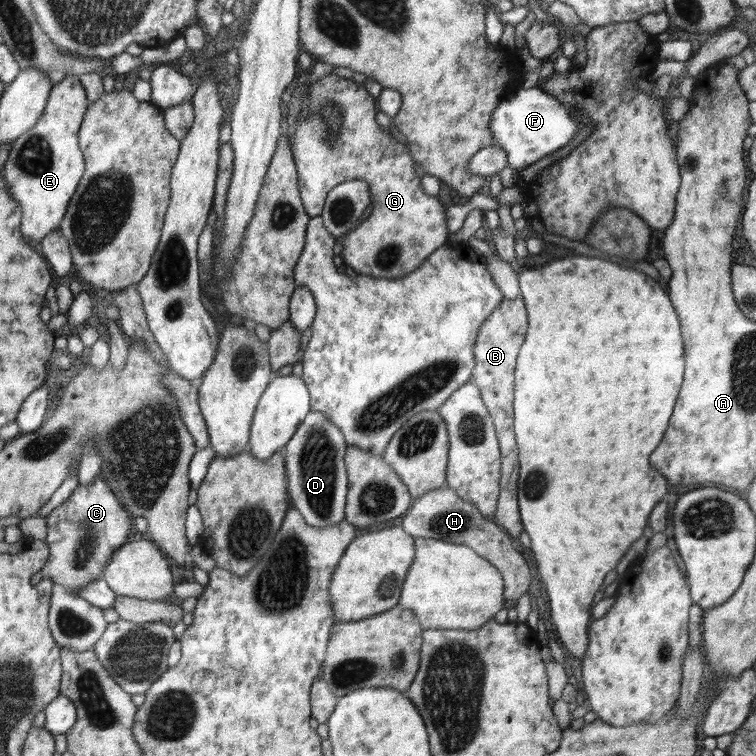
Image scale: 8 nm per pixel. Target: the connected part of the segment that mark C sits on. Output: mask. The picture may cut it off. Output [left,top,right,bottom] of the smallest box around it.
[38,475,134,592]

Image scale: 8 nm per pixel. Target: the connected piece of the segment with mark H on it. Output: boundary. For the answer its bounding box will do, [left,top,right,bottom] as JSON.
[399,486,533,600]

